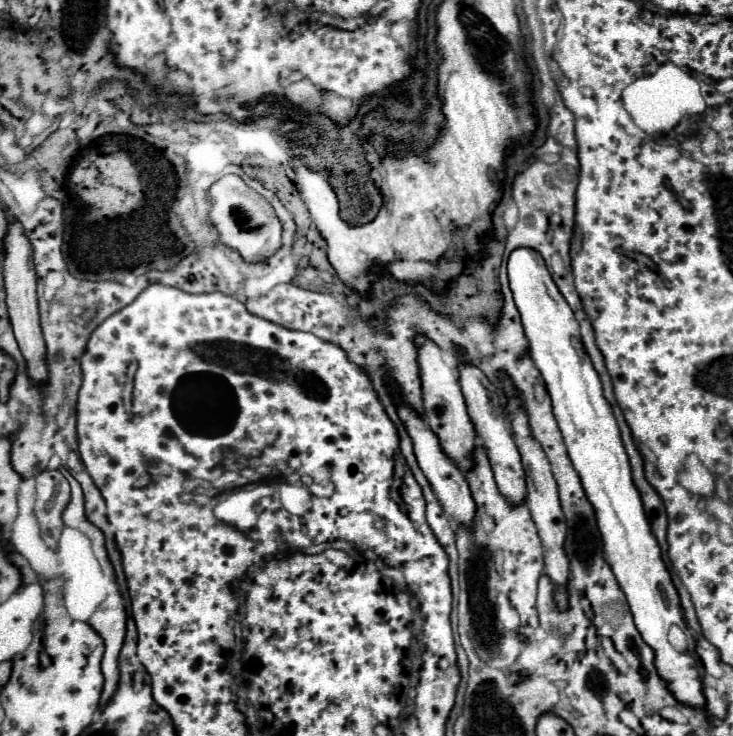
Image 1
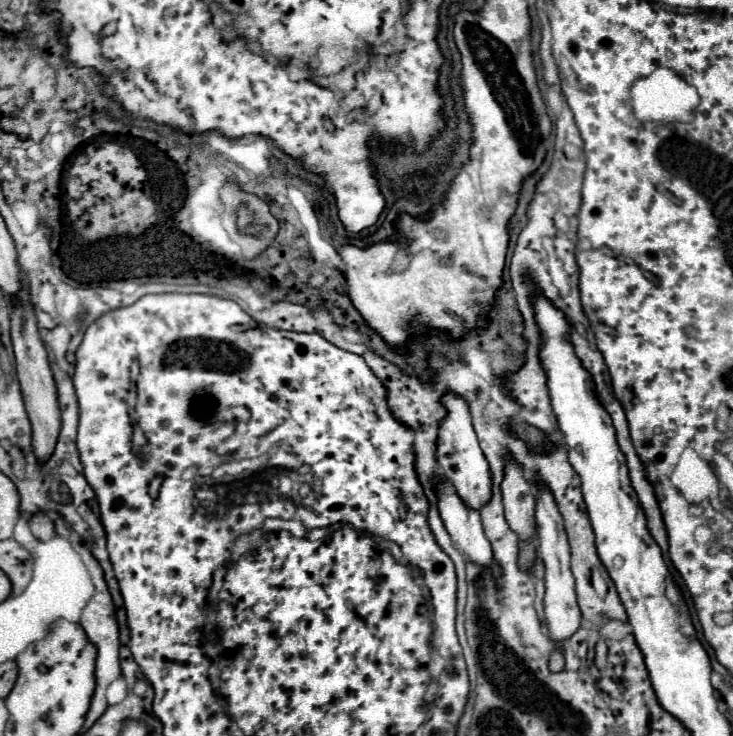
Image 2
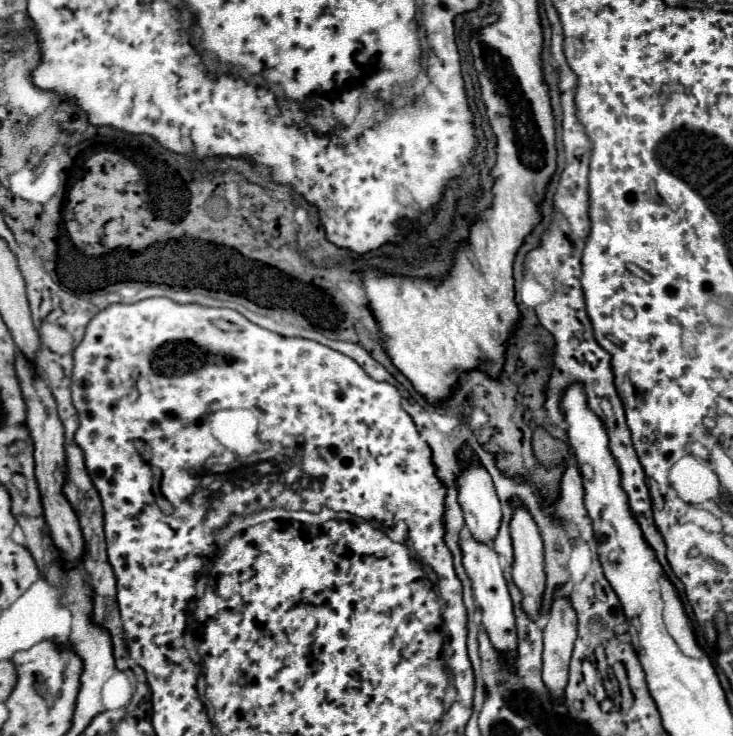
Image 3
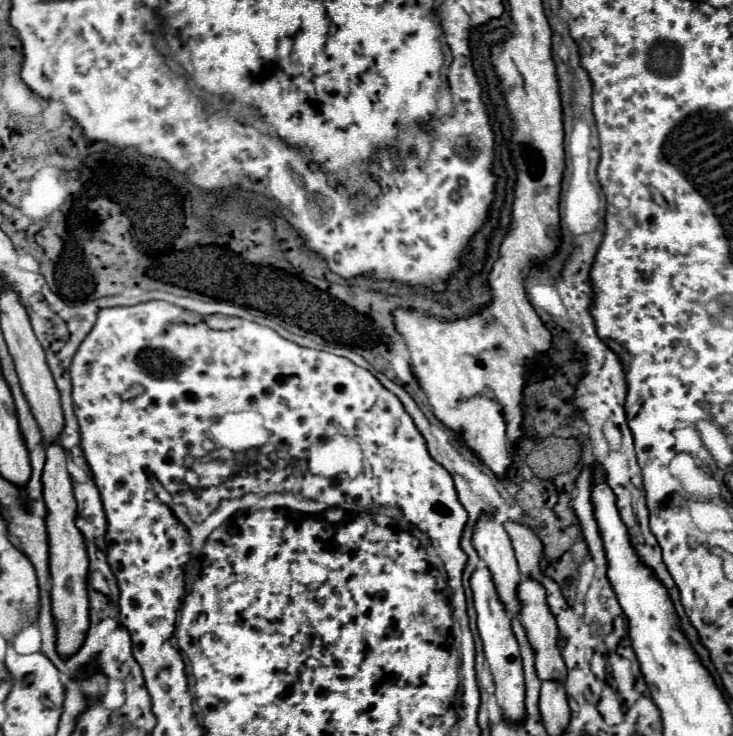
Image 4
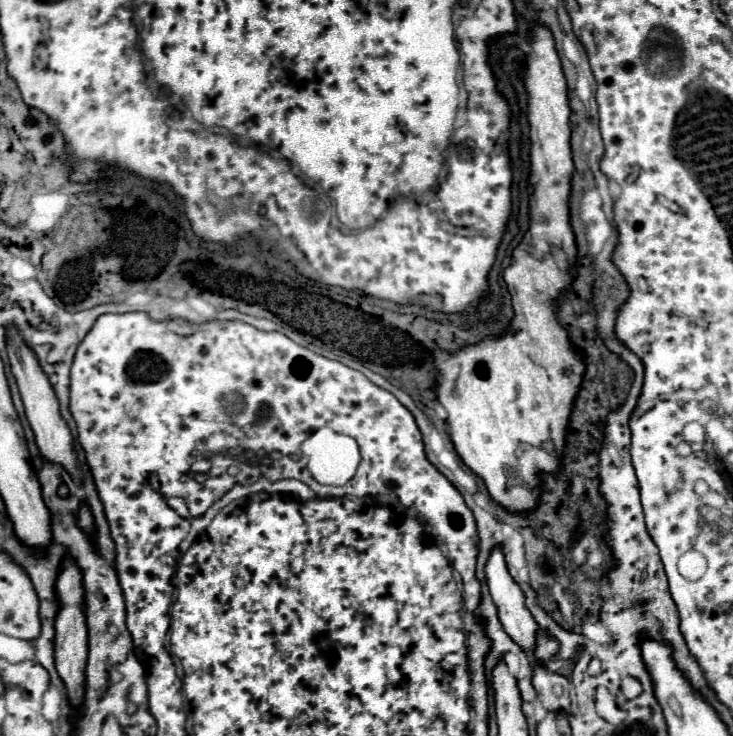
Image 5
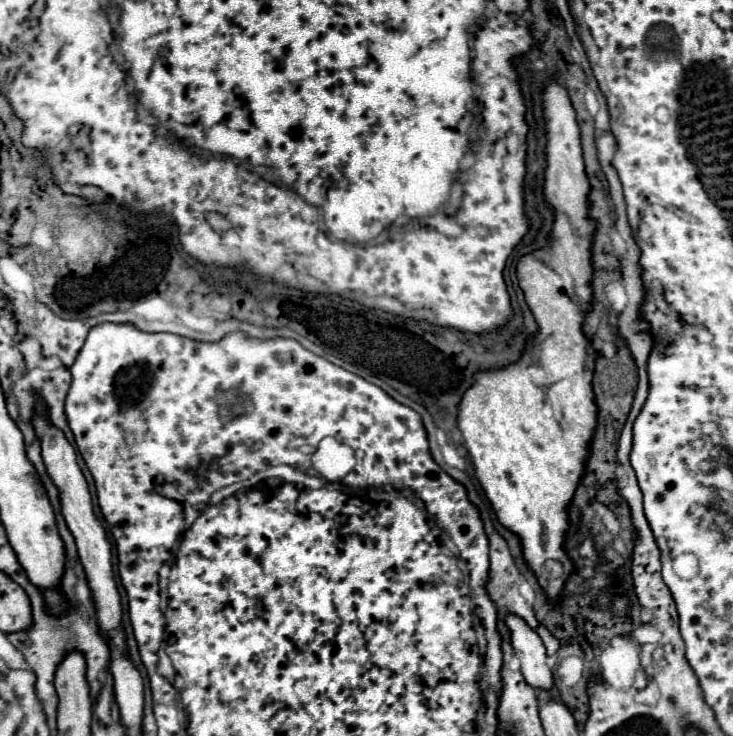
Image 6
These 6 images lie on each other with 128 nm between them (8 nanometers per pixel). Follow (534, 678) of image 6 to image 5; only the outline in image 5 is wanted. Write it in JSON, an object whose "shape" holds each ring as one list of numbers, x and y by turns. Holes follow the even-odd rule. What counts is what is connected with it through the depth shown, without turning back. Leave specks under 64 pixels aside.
{"shape":[[496,544,490,552,490,558,484,566,484,572,486,572,486,580,488,580,488,588,490,588,490,594,492,594,492,600,498,608,498,618,506,630,506,634,516,642,520,644,528,654,532,654,532,648,534,648,534,642,536,642,536,632,538,632,538,624,536,620,532,618,530,610,524,606,524,592,522,588,514,582,514,578,510,576,508,572,508,566,506,566,506,560,504,560,504,552,502,552,502,546]]}

